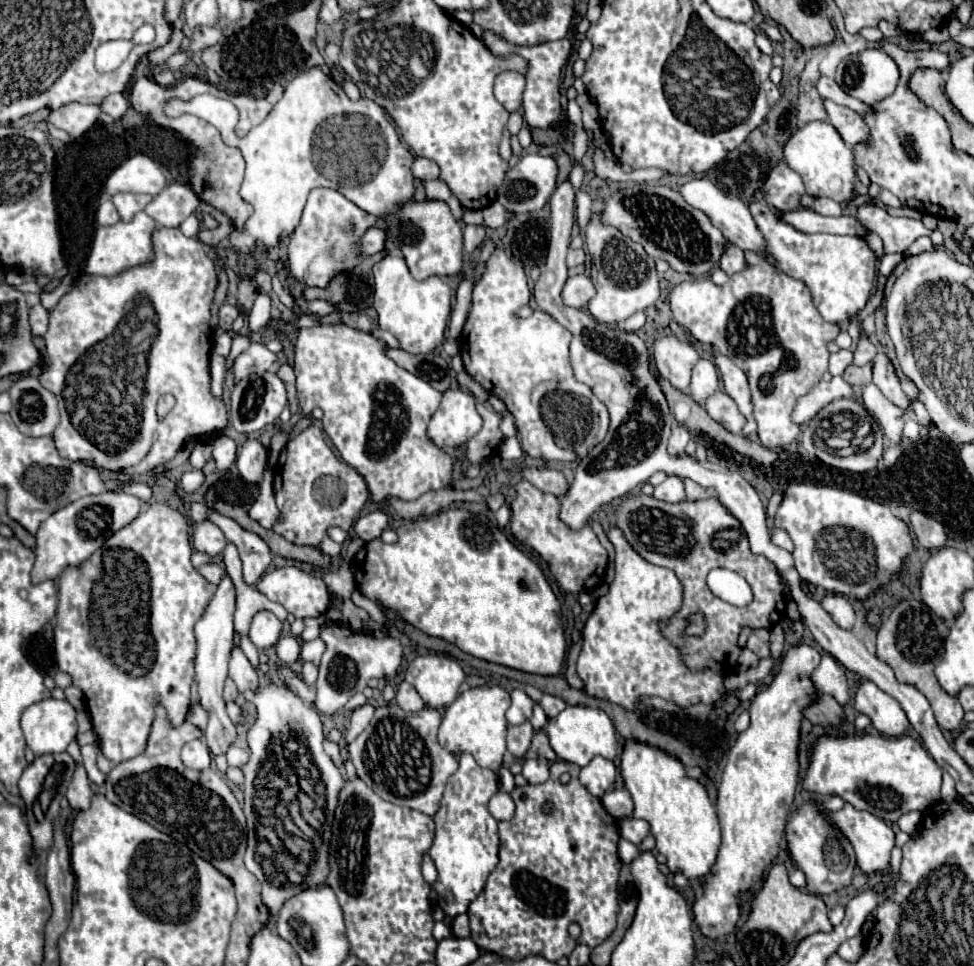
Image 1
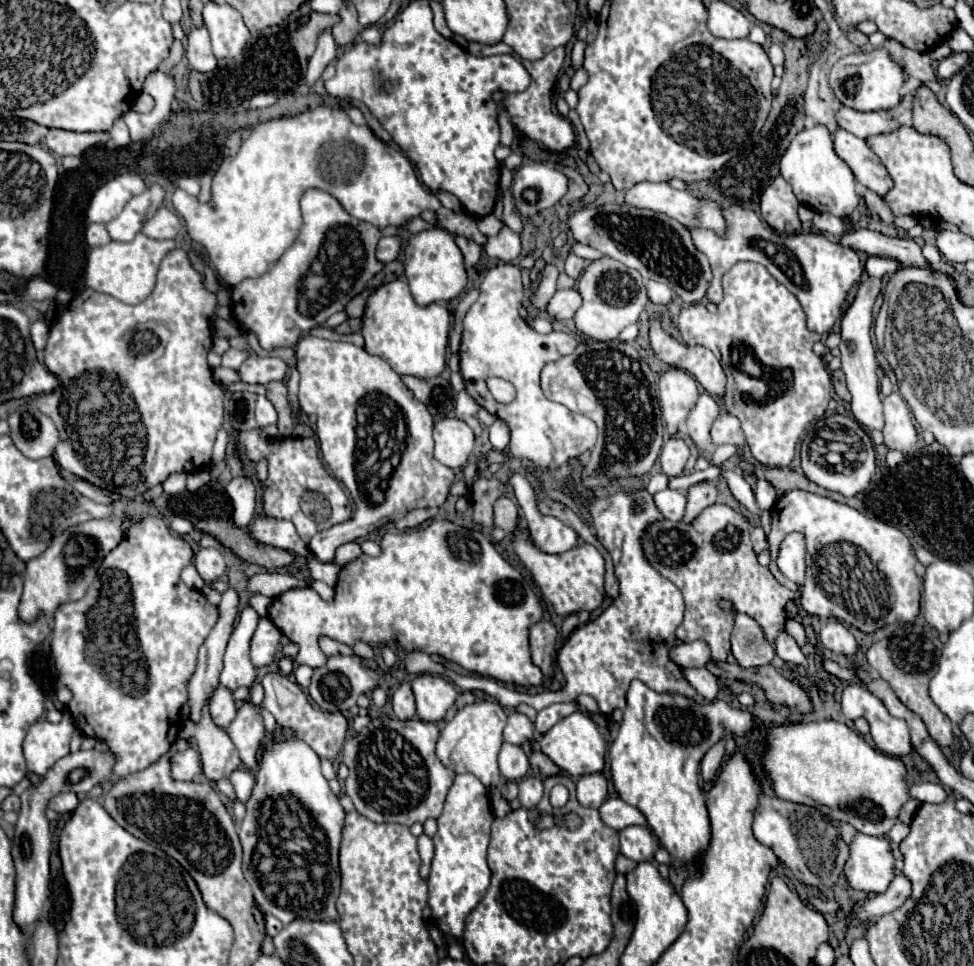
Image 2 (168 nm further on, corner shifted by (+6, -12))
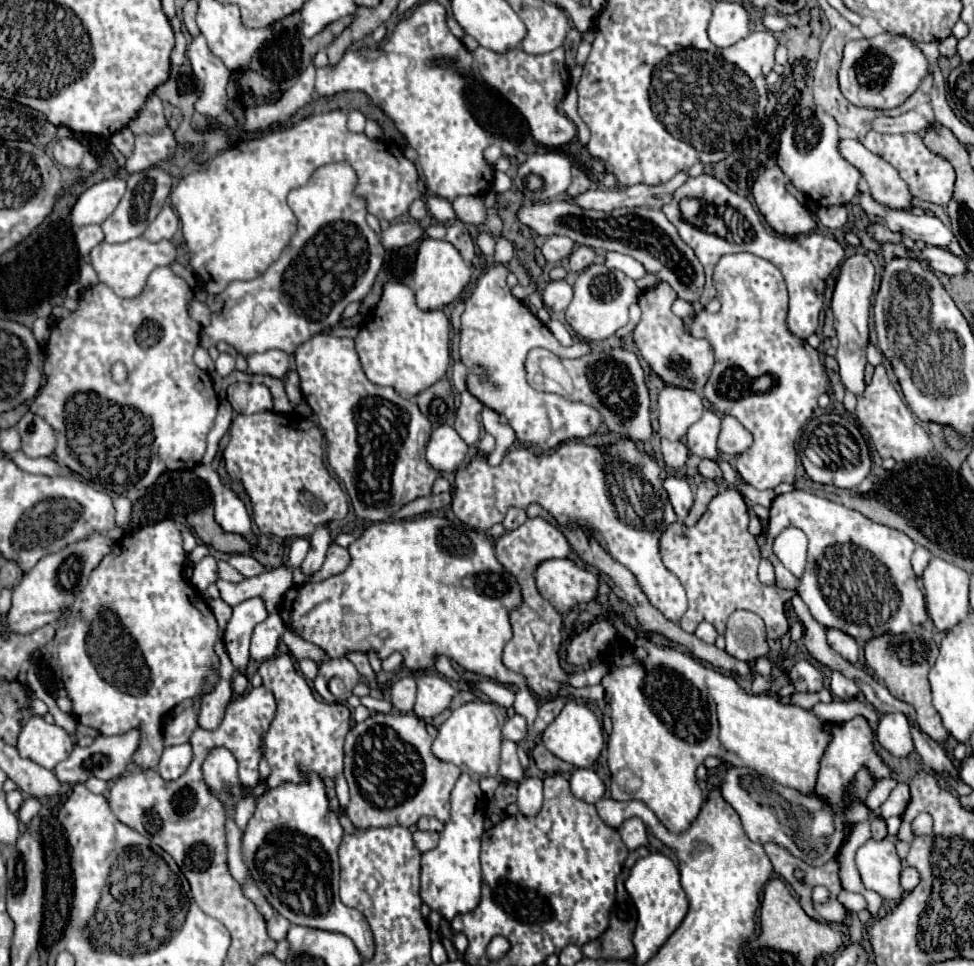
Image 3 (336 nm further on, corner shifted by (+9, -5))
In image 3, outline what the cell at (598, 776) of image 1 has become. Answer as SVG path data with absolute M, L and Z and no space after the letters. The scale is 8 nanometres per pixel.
M576 769L570 779L570 789L576 799L596 803L604 795L604 783L594 769Z

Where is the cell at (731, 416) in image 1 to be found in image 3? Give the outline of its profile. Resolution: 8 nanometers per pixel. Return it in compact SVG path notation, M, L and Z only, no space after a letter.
M722 417L722 431L718 435L718 449L724 455L740 455L752 445L752 435L738 423L736 417Z

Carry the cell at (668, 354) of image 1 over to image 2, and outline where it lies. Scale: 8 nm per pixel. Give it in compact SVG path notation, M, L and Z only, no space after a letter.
M669 368L659 378L659 406L661 418L667 426L669 436L679 432L679 426L687 420L699 396L697 382L685 372L677 372L677 368Z

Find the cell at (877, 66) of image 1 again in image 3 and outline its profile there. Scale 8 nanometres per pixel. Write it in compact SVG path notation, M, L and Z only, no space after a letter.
M882 33L872 39L848 41L844 59L838 71L842 95L856 107L892 109L904 103L918 87L920 79L928 75L928 61L910 39L900 35Z

